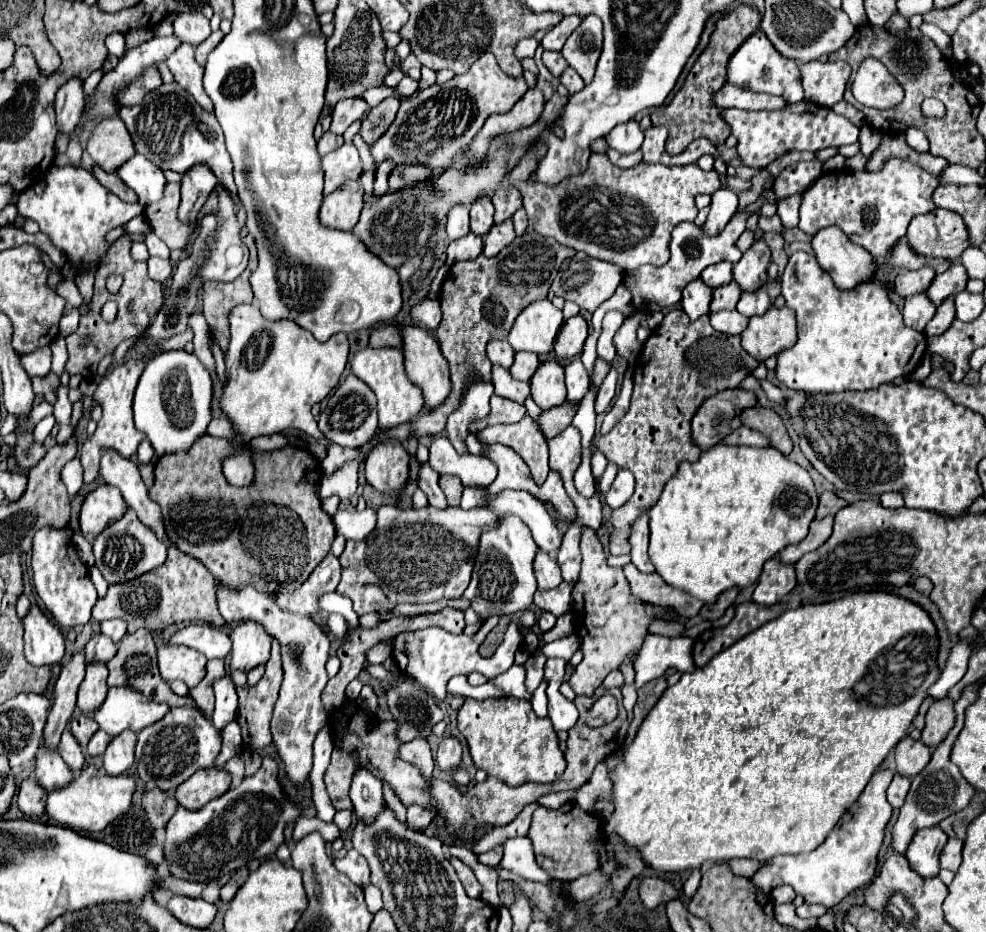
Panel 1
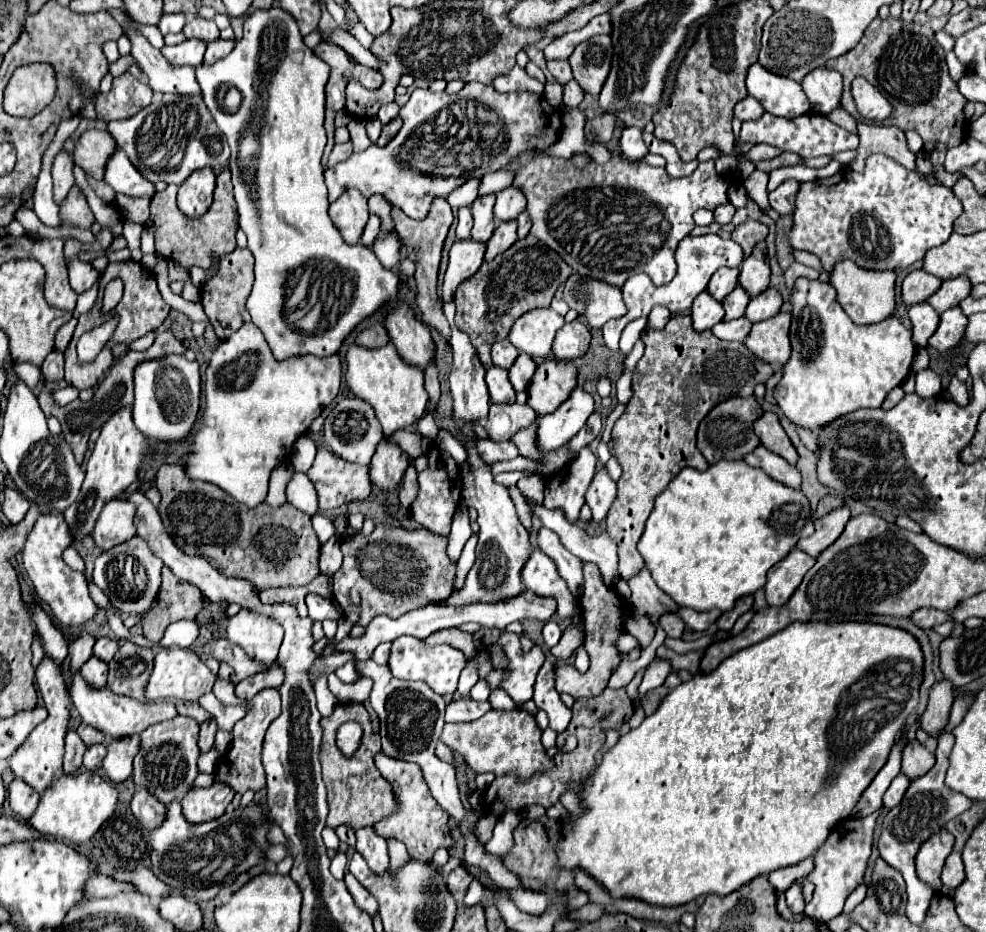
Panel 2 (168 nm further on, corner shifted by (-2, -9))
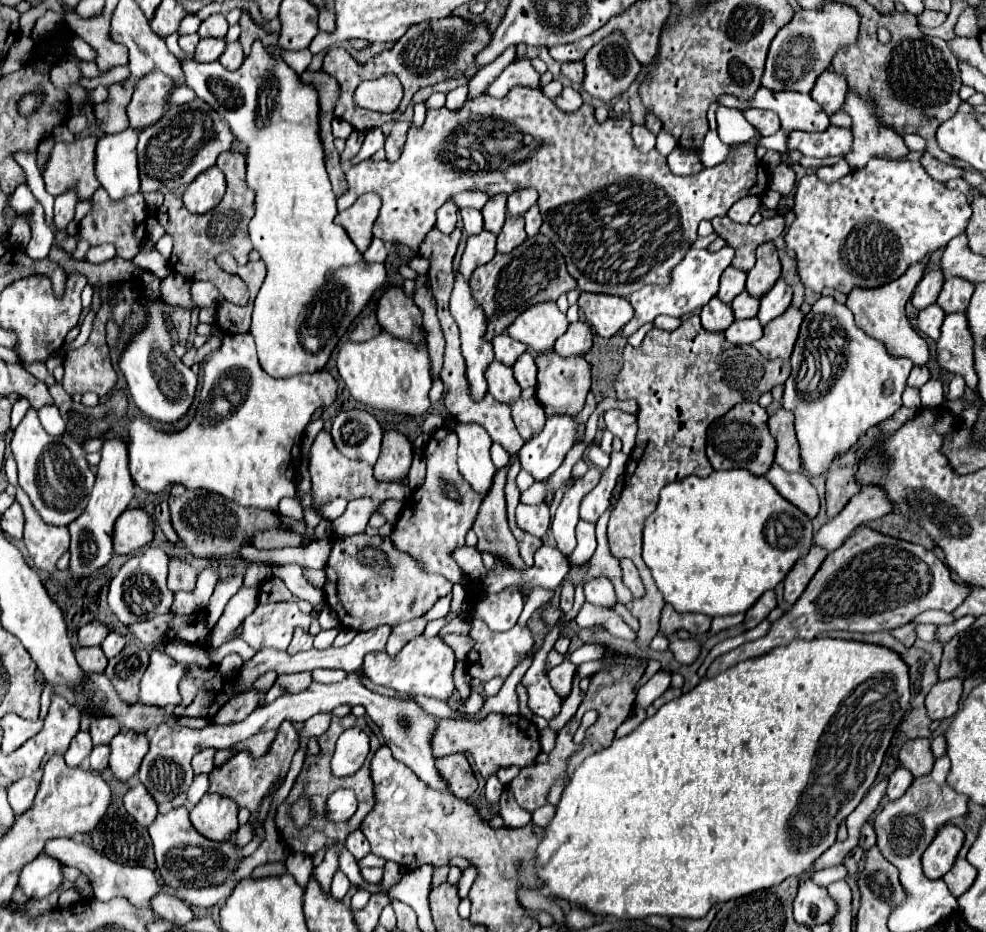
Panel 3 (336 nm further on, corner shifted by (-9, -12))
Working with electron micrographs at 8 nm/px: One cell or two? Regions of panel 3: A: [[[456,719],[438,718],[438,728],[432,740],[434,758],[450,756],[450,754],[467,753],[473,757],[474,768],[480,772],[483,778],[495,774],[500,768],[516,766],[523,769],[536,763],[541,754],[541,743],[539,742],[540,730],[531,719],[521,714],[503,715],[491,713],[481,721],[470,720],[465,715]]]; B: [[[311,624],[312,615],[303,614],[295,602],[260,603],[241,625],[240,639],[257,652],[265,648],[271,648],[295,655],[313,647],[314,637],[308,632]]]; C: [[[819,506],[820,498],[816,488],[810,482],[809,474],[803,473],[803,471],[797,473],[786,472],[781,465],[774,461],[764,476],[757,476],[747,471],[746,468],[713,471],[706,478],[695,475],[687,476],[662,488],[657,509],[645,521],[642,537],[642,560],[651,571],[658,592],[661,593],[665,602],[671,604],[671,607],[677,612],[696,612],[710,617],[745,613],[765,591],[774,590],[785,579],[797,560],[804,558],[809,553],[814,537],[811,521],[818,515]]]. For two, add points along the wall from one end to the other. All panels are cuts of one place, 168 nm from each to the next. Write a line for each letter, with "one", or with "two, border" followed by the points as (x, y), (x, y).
A: one
B: two, border (307, 631), (298, 626), (293, 631), (286, 650)
C: two, border (764, 475), (786, 499), (812, 518)

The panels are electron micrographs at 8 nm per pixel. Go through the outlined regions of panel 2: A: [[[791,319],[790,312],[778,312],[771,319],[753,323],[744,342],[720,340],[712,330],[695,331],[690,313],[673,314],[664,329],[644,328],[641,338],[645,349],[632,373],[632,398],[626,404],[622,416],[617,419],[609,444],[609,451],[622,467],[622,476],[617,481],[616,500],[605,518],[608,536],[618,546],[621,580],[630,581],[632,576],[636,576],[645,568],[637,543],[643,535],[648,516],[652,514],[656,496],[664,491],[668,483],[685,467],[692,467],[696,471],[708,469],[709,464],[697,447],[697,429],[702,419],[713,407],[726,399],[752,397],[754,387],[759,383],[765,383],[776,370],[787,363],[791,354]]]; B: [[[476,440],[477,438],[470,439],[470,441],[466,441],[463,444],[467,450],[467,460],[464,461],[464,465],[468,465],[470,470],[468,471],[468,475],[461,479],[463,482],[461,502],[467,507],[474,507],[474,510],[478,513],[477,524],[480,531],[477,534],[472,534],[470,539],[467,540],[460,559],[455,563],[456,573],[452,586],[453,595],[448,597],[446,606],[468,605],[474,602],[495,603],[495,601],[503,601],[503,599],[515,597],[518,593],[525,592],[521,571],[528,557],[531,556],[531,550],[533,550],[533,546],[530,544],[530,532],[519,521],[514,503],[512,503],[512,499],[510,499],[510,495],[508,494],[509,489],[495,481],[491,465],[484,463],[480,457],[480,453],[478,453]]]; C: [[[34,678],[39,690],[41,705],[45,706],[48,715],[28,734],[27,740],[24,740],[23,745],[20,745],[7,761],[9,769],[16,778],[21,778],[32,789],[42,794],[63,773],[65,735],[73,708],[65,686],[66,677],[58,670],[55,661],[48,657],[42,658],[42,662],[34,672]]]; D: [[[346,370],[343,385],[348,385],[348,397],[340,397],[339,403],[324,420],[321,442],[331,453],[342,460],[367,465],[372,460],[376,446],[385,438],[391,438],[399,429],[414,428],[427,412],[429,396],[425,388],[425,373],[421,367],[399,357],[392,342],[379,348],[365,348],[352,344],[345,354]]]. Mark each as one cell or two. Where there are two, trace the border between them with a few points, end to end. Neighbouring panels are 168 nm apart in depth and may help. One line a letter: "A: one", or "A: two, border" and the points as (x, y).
A: two, border (744, 342), (743, 344), (755, 356), (777, 369)
B: two, border (477, 534), (474, 562), (465, 576), (463, 586), (453, 593)
C: one
D: two, border (349, 394), (364, 400), (371, 407), (385, 437)

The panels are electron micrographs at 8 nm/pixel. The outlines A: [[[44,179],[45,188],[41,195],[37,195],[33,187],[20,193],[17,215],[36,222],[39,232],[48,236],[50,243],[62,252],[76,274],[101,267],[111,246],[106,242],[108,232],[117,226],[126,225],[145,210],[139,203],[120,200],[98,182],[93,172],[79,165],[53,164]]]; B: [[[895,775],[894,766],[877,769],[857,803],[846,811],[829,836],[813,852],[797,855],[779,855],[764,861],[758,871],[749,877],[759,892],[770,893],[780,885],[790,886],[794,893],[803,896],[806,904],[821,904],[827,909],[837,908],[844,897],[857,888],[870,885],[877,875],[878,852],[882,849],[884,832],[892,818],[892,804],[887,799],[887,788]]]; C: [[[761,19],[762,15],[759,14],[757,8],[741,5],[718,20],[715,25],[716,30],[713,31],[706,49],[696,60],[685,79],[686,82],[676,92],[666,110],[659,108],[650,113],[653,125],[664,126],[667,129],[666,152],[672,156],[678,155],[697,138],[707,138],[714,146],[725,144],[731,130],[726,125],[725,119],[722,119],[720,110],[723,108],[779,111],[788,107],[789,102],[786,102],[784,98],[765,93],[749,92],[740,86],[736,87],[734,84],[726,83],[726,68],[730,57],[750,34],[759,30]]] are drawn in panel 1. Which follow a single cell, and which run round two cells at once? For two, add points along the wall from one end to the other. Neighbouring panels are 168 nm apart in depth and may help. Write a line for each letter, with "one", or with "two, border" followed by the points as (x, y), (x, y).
A: one
B: one
C: two, border (725, 83), (712, 96), (713, 103), (720, 109)

